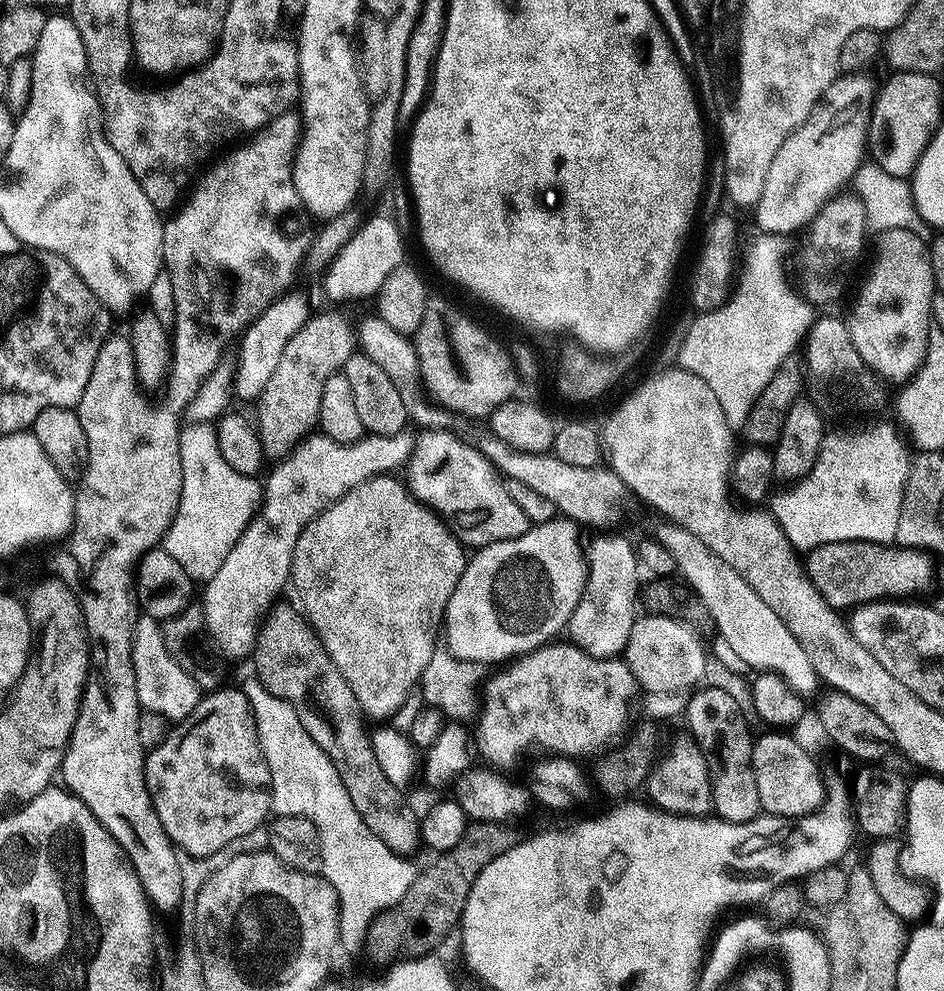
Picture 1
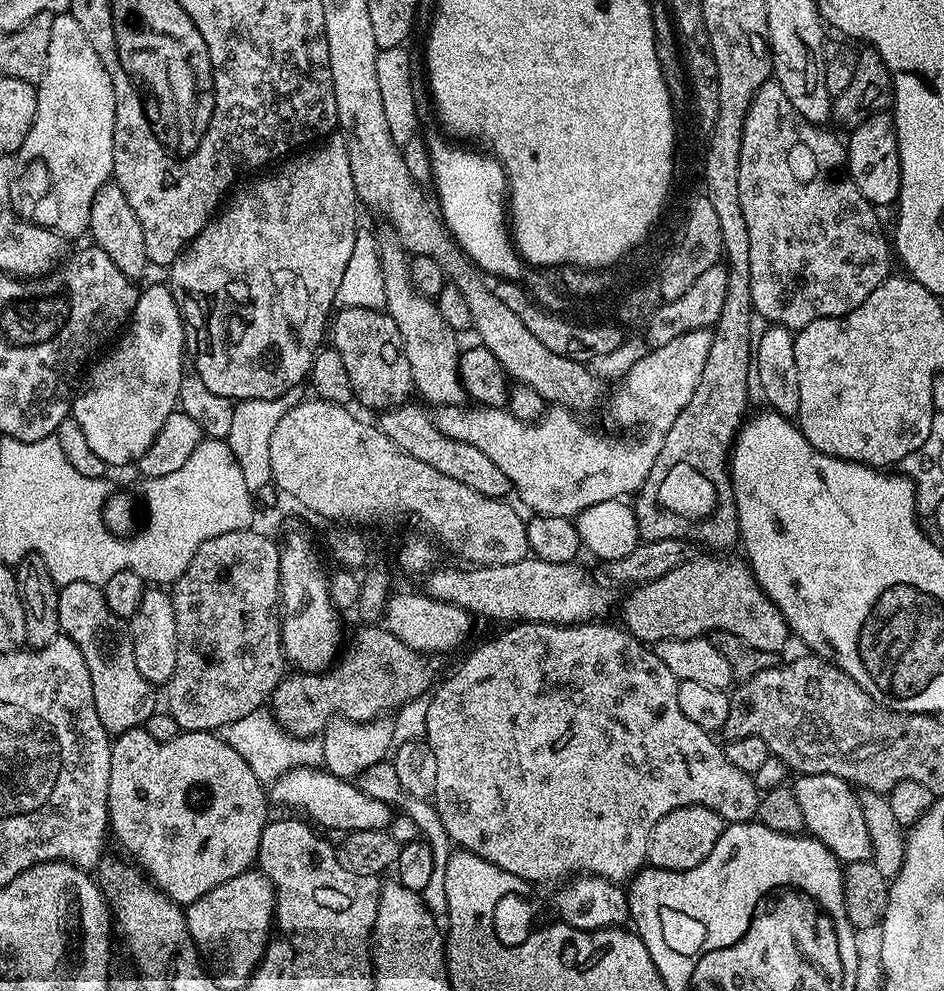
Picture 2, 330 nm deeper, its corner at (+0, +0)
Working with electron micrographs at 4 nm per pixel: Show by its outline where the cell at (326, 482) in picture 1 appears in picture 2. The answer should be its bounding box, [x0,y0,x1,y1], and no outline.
[432,328,712,518]

